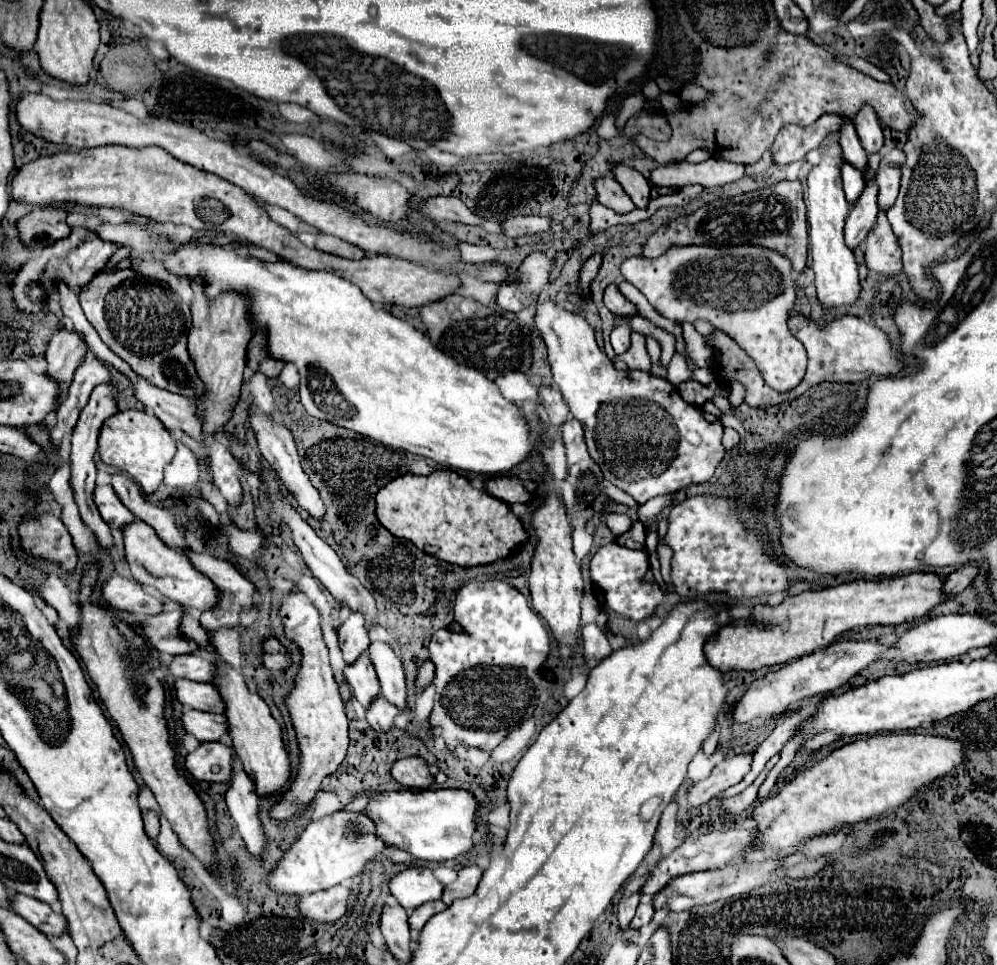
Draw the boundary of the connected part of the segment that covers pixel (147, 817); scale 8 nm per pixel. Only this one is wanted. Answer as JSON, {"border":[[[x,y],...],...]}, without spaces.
{"border":[[[143,811],[143,821],[145,821],[145,833],[155,841],[157,835],[159,835],[159,815],[157,811]]]}

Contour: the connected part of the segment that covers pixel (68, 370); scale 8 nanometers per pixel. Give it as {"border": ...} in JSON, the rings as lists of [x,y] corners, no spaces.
{"border":[[[61,327],[59,333],[51,339],[45,355],[49,363],[47,373],[55,377],[59,385],[63,385],[63,391],[67,391],[67,387],[71,385],[73,373],[79,367],[79,361],[85,353],[87,353],[87,343],[83,335],[79,335],[75,329]]]}

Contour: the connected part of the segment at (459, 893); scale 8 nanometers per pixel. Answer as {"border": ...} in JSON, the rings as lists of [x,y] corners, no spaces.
{"border":[[[477,865],[461,867],[461,869],[459,869],[459,877],[457,877],[457,881],[445,887],[443,901],[445,901],[447,905],[451,905],[455,899],[471,897],[471,895],[475,893],[479,881],[481,881],[481,875],[483,875],[483,869],[477,867]]]}

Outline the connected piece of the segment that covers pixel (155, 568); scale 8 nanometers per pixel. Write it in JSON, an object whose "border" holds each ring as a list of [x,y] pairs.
{"border":[[[135,521],[135,525],[129,525],[123,529],[123,541],[125,541],[125,555],[131,567],[133,577],[149,587],[155,587],[165,599],[175,601],[179,605],[185,605],[193,611],[207,611],[213,609],[219,603],[219,589],[213,585],[211,579],[207,579],[203,573],[199,573],[189,557],[185,553],[179,553],[165,545],[153,527],[149,527],[143,521]]]}

